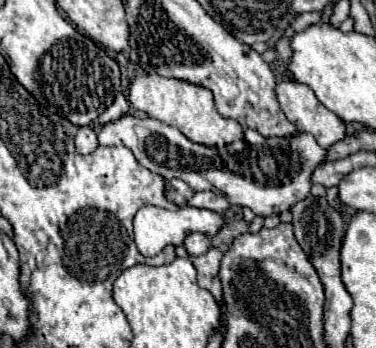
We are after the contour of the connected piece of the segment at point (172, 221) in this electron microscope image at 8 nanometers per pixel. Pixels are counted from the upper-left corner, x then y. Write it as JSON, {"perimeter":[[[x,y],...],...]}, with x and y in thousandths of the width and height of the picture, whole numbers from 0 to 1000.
{"perimeter":[[[386,589],[359,618],[359,698],[364,698],[364,716],[375,721],[375,733],[407,739],[439,704],[465,704],[465,710],[481,704],[492,693],[497,670],[529,664],[529,670],[551,670],[556,681],[566,681],[588,652],[593,652],[588,618],[577,618],[572,606],[556,606],[556,601],[519,601],[519,595],[492,589],[465,606],[449,606],[449,601]]]}

